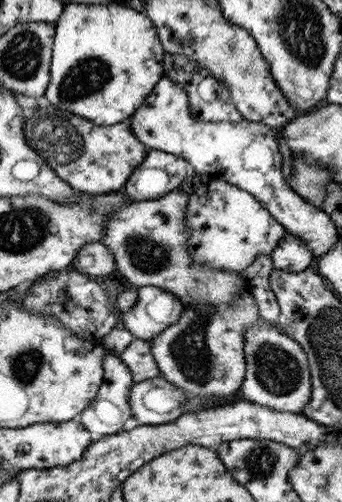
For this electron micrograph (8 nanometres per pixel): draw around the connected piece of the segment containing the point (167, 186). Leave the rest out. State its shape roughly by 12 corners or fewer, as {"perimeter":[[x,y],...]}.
{"perimeter":[[148,150],[124,183],[133,202],[180,187],[190,169],[182,157]]}

